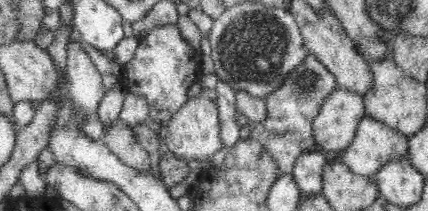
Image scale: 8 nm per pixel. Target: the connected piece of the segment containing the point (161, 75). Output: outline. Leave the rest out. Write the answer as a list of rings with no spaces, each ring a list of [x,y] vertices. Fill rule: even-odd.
[[[164,26],[163,28],[154,30],[151,34],[139,41],[138,49],[136,49],[136,55],[134,59],[126,65],[125,73],[121,76],[123,87],[128,93],[138,94],[144,96],[148,100],[150,106],[150,117],[155,122],[166,122],[173,119],[173,115],[186,103],[187,91],[191,86],[198,73],[201,70],[201,54],[196,49],[188,45],[188,43],[180,34],[178,26]]]

